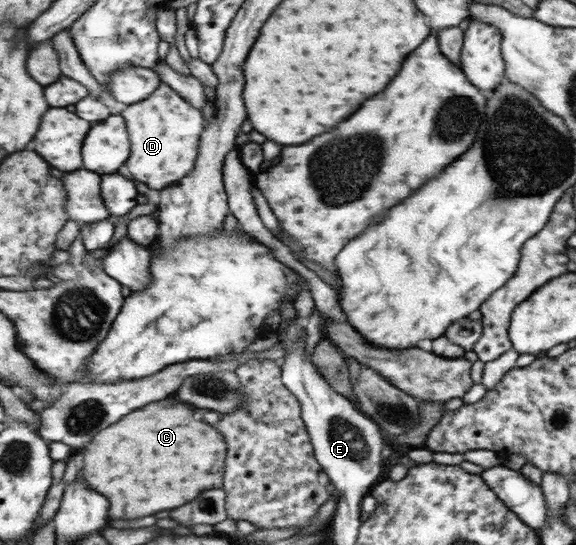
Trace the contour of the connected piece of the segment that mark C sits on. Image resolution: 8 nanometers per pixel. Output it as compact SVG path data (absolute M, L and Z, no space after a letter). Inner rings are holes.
M166 398L162 402L152 402L102 430L96 436L96 442L92 440L88 444L86 454L84 480L90 484L90 488L96 488L96 492L108 496L112 504L112 518L134 520L162 510L180 508L192 502L204 490L223 489L228 443L223 433L214 426L194 420L194 408L190 404L178 398Z

